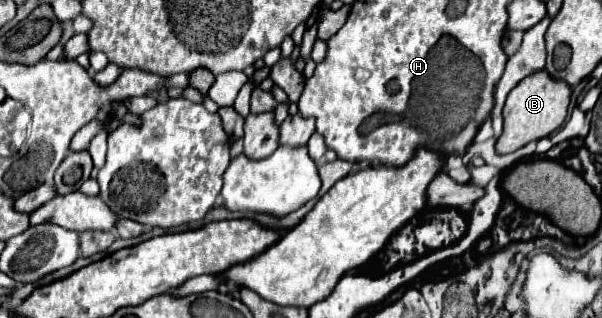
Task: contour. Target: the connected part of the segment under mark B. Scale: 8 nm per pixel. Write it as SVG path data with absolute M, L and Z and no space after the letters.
M538 71L538 73L532 73L530 77L522 79L510 91L506 105L502 109L504 131L498 137L496 153L498 155L512 153L512 151L528 145L530 141L538 141L542 137L548 137L552 131L556 131L568 115L570 93L572 93L572 89L568 85L562 85L562 81L550 81L550 77L546 77L546 71Z

